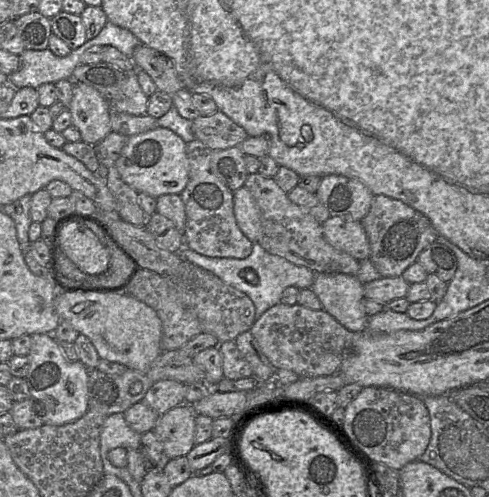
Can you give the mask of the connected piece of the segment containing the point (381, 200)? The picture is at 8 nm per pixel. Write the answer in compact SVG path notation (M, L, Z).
M374 195L368 214L361 221L370 244L370 257L381 277L398 277L430 244L436 242L438 232L430 220L403 203L385 195Z

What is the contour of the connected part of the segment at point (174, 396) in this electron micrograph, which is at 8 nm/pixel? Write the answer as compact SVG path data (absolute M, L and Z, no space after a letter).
M159 380L146 392L142 400L159 415L185 403L186 385L176 380Z

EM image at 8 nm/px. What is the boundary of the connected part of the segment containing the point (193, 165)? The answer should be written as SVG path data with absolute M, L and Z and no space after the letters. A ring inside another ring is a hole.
M198 139L186 145L189 180L180 194L186 212L184 246L208 257L244 259L251 254L253 243L242 233L236 223L234 192L211 171L213 152Z

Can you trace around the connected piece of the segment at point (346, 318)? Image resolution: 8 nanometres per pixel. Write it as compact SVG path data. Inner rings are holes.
M315 273L310 289L322 304L322 309L350 332L366 329L368 316L363 310L364 284L356 276L343 273Z

